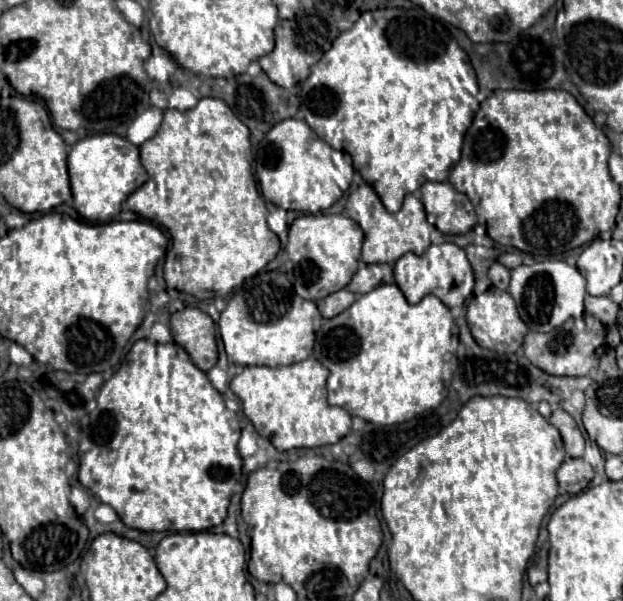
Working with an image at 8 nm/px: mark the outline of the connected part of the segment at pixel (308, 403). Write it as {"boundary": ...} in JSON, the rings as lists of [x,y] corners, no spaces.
{"boundary":[[[315,358],[291,366],[247,366],[233,380],[231,390],[243,404],[259,436],[267,438],[279,452],[291,448],[317,448],[339,442],[351,432],[351,414],[327,404],[329,370]]]}

